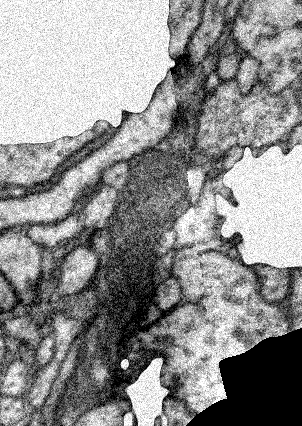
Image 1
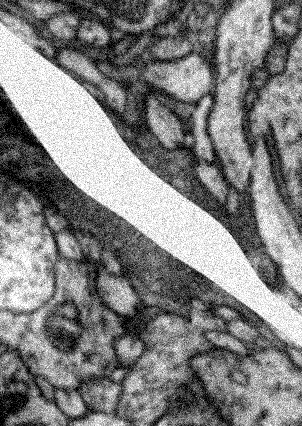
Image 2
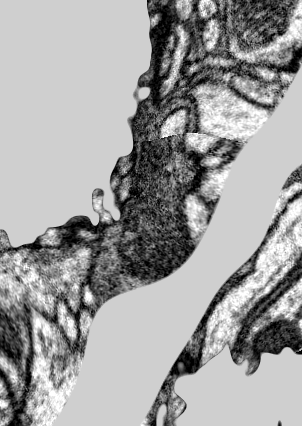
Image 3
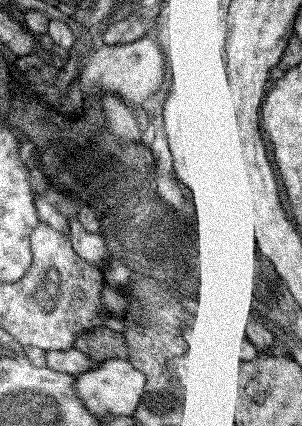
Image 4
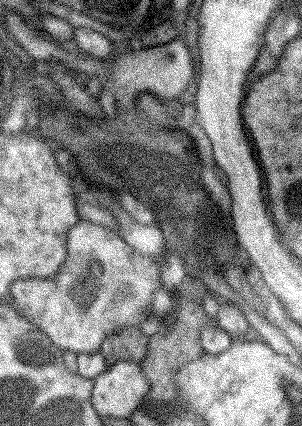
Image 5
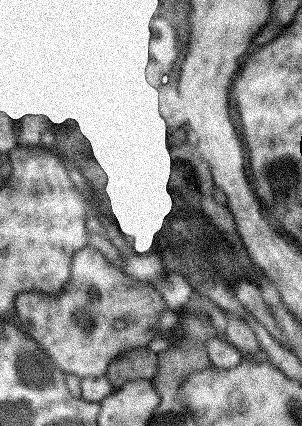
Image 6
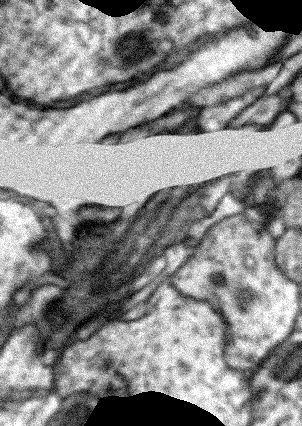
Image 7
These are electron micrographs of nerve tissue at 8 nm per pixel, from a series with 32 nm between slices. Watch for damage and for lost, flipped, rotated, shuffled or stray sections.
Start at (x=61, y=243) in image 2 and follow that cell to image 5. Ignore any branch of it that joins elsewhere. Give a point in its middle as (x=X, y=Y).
(x=99, y=215)

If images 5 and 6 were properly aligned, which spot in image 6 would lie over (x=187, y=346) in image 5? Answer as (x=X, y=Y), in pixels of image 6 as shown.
(x=195, y=358)

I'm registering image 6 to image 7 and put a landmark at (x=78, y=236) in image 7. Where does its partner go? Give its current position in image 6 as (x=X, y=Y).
(x=179, y=166)

